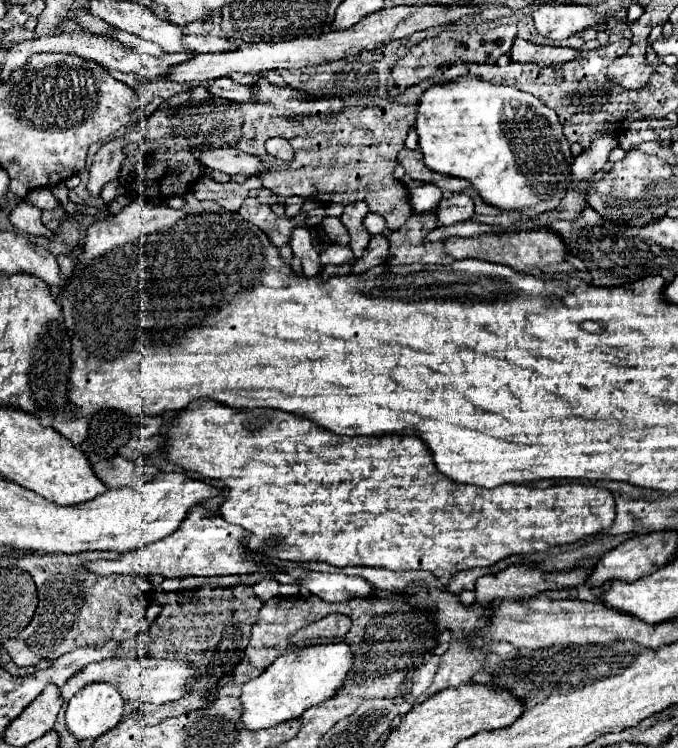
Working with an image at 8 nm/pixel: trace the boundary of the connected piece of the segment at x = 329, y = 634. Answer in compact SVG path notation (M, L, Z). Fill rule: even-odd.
M329 614L326 618L302 628L296 632L296 636L292 636L294 642L298 640L306 640L306 638L318 638L318 636L326 636L326 638L336 638L336 636L344 636L344 632L348 632L352 626L350 618L344 614Z

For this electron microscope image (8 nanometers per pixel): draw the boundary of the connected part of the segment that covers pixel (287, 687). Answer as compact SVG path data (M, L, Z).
M328 642L328 644L312 644L296 652L288 652L278 656L264 674L244 684L242 690L242 722L250 730L264 730L286 722L290 718L302 716L304 710L332 698L336 690L344 684L354 662L354 652L346 642Z

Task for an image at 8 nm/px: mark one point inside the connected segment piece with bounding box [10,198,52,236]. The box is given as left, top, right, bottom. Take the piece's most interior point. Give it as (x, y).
(25, 216)

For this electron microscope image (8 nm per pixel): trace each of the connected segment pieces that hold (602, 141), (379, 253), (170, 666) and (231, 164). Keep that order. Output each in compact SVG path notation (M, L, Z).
M612 136L596 138L588 148L582 150L580 156L576 156L576 162L572 164L572 184L578 184L580 178L592 178L592 170L602 170L608 161L610 152L618 146L618 140Z
M372 236L368 248L364 250L362 258L352 266L352 272L364 272L376 264L384 264L388 256L388 240L386 236Z
M110 658L110 660L100 660L94 664L88 664L82 668L82 672L76 672L62 688L62 700L68 702L78 690L82 690L86 684L92 682L110 682L118 688L120 696L124 700L140 700L142 704L152 702L152 704L164 704L170 700L178 700L186 696L188 692L188 682L192 680L192 666L182 660L154 660L154 658L136 658L136 660L120 660L120 658Z
M220 148L220 150L208 150L208 152L194 150L194 156L210 170L220 170L224 174L244 174L246 178L262 176L260 172L262 160L238 148L228 148L228 150Z

